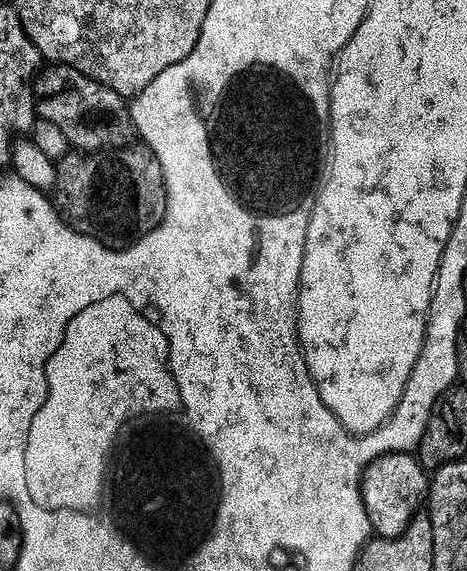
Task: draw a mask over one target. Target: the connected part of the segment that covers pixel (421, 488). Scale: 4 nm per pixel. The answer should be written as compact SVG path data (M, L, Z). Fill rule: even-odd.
M383 453L380 459L372 458L361 476L362 500L367 506L367 515L371 518L372 528L380 536L391 537L402 532L416 514L411 502L415 498L426 500L429 495L429 475L419 459L411 453Z

